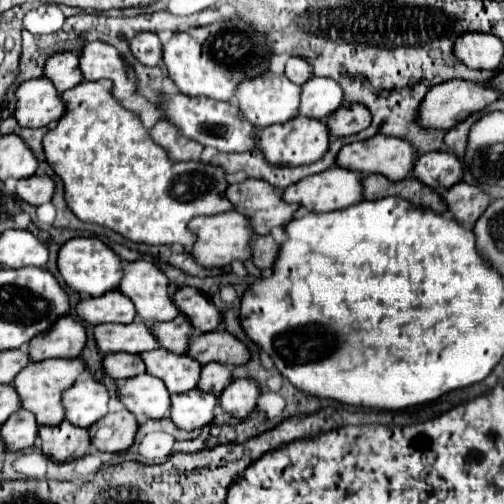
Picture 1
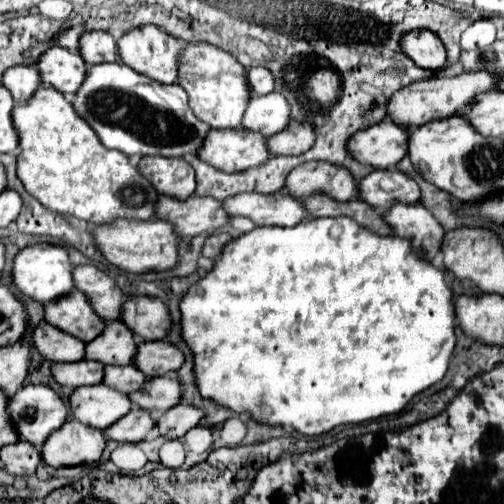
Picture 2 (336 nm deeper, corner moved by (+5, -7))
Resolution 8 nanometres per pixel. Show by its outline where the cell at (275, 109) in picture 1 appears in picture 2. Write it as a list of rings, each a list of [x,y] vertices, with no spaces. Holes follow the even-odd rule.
[[[187,42],[177,62],[177,84],[189,96],[189,108],[211,128],[241,128],[241,118],[249,102],[247,70],[225,50],[209,42]]]

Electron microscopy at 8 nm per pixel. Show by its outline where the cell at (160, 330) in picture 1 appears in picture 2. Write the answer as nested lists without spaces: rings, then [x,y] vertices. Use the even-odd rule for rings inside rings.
[[[121,320],[107,324],[105,330],[95,340],[85,344],[85,360],[97,360],[101,364],[133,364],[135,352],[137,352],[137,338],[133,336],[133,332],[129,332],[129,328]]]

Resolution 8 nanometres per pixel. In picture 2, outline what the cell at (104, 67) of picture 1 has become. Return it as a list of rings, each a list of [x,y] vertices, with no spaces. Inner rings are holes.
[[[51,46],[37,60],[41,86],[53,86],[61,94],[75,94],[85,80],[87,64],[75,52],[61,46]]]

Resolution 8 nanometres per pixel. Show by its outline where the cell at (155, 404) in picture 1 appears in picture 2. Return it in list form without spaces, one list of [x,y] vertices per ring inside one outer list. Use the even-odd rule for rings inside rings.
[[[95,384],[75,388],[69,396],[69,406],[75,420],[105,430],[131,410],[131,400],[123,392],[107,388],[105,384]]]

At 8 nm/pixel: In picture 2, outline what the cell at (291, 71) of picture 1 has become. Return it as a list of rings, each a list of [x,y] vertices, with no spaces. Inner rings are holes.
[[[263,66],[249,68],[249,72],[247,72],[247,84],[249,84],[251,96],[269,94],[269,92],[273,92],[273,74],[267,68],[263,68]]]

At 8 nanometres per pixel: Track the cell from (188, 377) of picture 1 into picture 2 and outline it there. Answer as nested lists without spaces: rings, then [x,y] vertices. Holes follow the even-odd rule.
[[[105,366],[103,384],[109,386],[109,388],[115,388],[119,392],[131,394],[135,390],[141,390],[147,380],[149,378],[133,366]]]

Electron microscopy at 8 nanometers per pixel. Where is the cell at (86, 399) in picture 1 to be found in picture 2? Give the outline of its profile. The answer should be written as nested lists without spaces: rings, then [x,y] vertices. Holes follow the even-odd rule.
[[[23,386],[9,398],[9,420],[21,440],[41,446],[49,432],[65,424],[69,406],[49,386]]]

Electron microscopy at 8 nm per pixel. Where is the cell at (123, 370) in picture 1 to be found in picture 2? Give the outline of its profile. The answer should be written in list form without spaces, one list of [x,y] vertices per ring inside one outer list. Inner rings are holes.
[[[79,360],[71,364],[53,364],[51,374],[61,386],[93,386],[103,380],[103,364],[93,360]]]

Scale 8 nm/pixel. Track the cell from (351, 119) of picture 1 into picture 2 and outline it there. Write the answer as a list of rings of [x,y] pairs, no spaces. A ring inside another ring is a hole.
[[[291,120],[285,132],[279,132],[277,136],[271,136],[267,140],[269,152],[273,152],[273,156],[291,156],[307,152],[315,142],[315,132],[307,122]]]

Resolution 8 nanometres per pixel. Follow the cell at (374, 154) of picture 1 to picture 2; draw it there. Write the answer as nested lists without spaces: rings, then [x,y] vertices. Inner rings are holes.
[[[307,162],[293,168],[289,180],[285,180],[285,188],[295,198],[311,194],[327,194],[337,202],[357,198],[357,182],[351,174],[345,168],[327,162]]]

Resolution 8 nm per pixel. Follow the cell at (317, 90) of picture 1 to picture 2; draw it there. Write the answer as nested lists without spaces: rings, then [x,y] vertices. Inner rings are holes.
[[[277,94],[253,96],[249,100],[249,108],[243,116],[243,128],[251,132],[261,132],[265,138],[281,132],[289,124],[289,104],[287,100]]]

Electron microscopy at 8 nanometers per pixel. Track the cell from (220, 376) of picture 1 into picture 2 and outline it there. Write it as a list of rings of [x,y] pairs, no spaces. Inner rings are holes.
[[[157,376],[151,378],[149,384],[145,384],[145,388],[141,388],[141,392],[131,392],[129,400],[133,400],[133,404],[137,404],[139,408],[161,416],[165,414],[169,408],[177,406],[181,402],[181,384],[177,380],[177,376]]]

